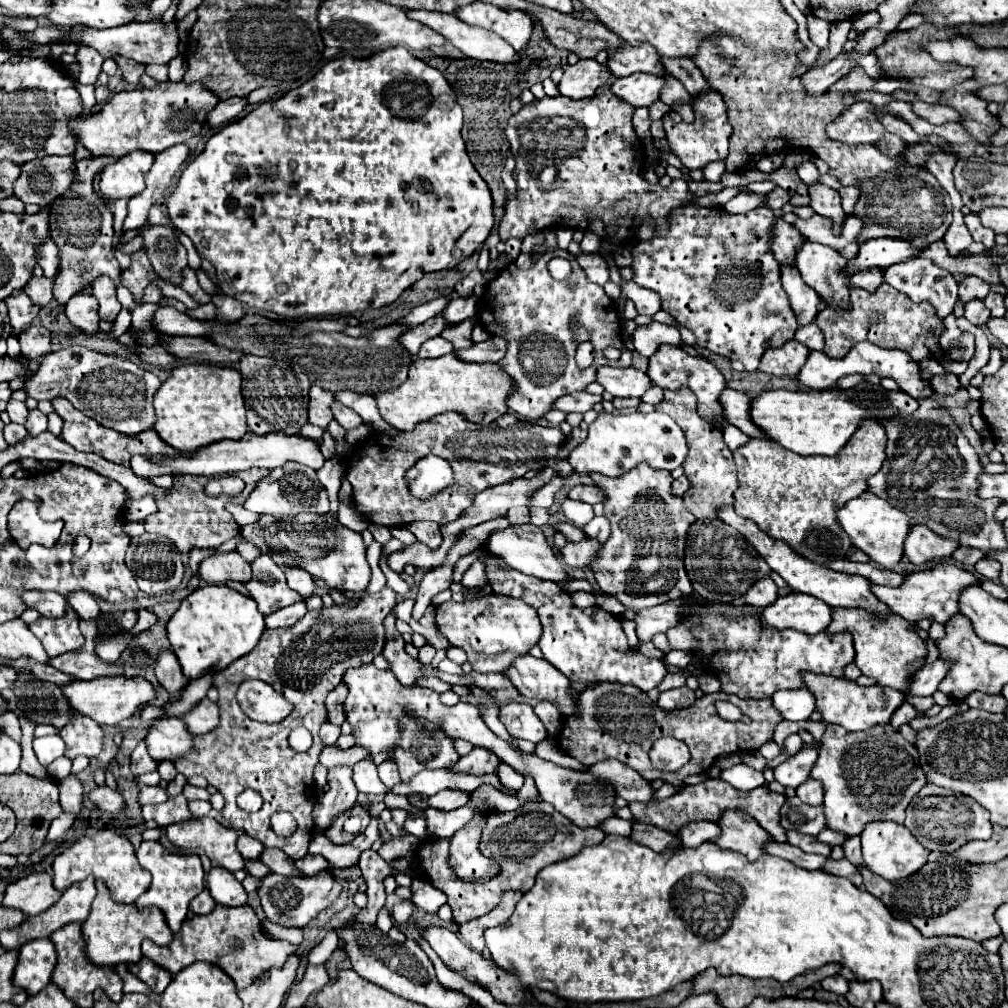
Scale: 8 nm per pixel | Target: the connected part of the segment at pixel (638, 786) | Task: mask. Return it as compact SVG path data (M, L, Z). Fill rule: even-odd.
M605 760L605 762L597 762L595 766L589 766L585 772L599 776L599 780L611 782L611 786L615 786L615 794L625 798L627 802L649 802L651 800L651 784L637 772L631 770L627 764L619 762L619 760Z

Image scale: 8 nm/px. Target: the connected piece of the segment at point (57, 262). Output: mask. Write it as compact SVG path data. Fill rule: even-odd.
M49 240L47 244L43 244L39 250L37 250L37 262L39 266L43 268L43 274L45 278L53 278L61 272L61 256L59 256L59 248L55 246L53 240Z

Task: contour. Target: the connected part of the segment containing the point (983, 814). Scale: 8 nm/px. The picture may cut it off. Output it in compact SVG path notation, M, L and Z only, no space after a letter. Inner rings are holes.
M927 784L915 794L911 804L907 806L905 826L929 852L953 852L969 840L987 840L993 834L989 812L983 806L979 806L969 796L947 794L941 786L935 784Z

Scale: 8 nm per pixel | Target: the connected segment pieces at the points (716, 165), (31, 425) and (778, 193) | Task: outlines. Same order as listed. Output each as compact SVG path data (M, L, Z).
M723 160L709 162L703 168L703 180L707 180L707 182L719 182L719 178L723 176L723 172L725 172L725 162Z
M37 408L31 410L31 412L29 412L29 418L27 418L27 422L25 422L25 428L27 428L27 432L29 432L31 436L43 434L43 432L47 430L47 416L45 416L43 412L39 412Z
M783 188L771 190L769 194L765 194L765 198L767 198L767 206L769 206L771 210L781 210L781 206L783 206L785 202L789 202L789 194L787 194Z

